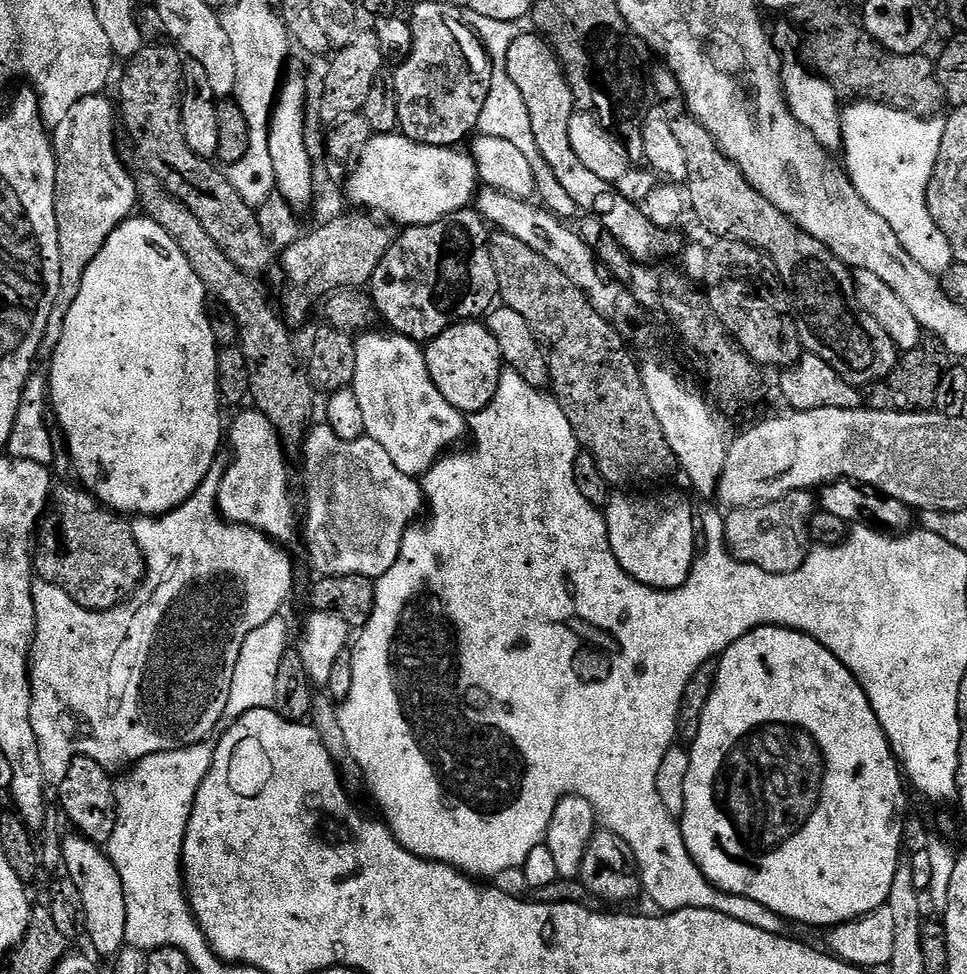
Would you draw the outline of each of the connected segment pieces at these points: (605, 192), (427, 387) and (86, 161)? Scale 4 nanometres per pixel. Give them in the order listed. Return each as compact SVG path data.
M513 35L509 42L509 50L505 56L504 69L508 71L510 82L522 94L522 102L530 114L530 130L536 143L536 148L542 158L550 166L550 170L558 178L562 190L570 196L581 213L594 214L604 200L614 192L613 185L606 180L600 180L574 154L568 144L568 119L574 115L574 101L568 80L564 77L564 69L560 61L552 54L552 49L544 43L539 35Z
M372 332L369 336L364 336L355 341L355 356L353 358L353 378L350 383L350 389L358 402L358 409L362 412L362 422L364 423L363 435L369 440L378 442L378 446L382 446L382 450L388 455L388 460L393 464L398 471L404 476L411 476L413 478L423 477L425 472L432 468L433 464L440 459L445 450L451 449L456 439L459 438L460 432L456 429L456 423L462 420L461 413L456 409L451 408L448 403L442 398L442 394L438 394L438 390L434 386L434 382L428 377L428 368L424 365L424 353L421 345L417 341L406 338L405 336L398 336L395 334L387 334L383 336L380 332Z
M101 94L98 96L83 96L78 102L74 102L74 106L70 106L70 110L66 110L66 114L61 120L55 121L54 127L51 129L50 139L52 141L52 153L56 157L56 223L54 225L54 236L56 232L56 256L60 259L60 289L56 292L56 305L53 306L52 312L56 318L63 317L67 312L68 307L72 305L72 297L76 291L76 286L79 284L82 274L86 270L86 266L90 266L90 262L94 262L94 258L98 254L98 250L102 248L106 238L114 231L123 220L129 219L133 215L132 207L135 209L138 204L138 192L135 187L123 188L120 185L120 180L114 173L108 169L108 163L115 158L116 152L112 149L112 140L108 135L112 132L112 120L114 124L114 104L107 100L107 95Z

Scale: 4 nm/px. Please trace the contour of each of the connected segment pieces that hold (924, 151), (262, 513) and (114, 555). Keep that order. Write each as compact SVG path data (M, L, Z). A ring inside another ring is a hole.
M868 100L852 102L840 117L843 167L866 206L888 223L909 260L922 270L939 273L944 236L928 213L928 182L936 165L944 125L936 118L921 118Z
M255 410L247 411L237 414L236 421L232 424L232 433L229 436L227 433L226 436L227 447L228 444L232 447L232 461L229 462L224 477L221 475L218 480L218 512L229 524L241 524L277 541L284 540L292 532L292 500L288 497L288 468L280 457L282 442L273 431L272 423L262 413Z
M72 488L59 492L55 493L50 507L44 512L34 536L35 575L40 575L45 585L62 589L75 604L86 610L105 612L117 608L135 593L142 579L140 547L136 545L131 527L127 523L124 525L119 515L103 510L91 495L76 493Z

